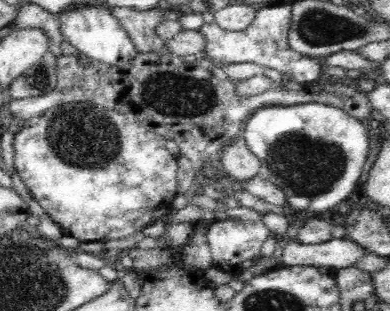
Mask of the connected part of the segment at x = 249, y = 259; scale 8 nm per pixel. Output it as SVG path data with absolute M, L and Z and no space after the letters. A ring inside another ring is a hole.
M218 215L217 219L211 222L206 234L214 268L227 271L232 275L255 265L263 257L261 255L263 242L271 236L270 229L261 220L238 220L223 215Z

